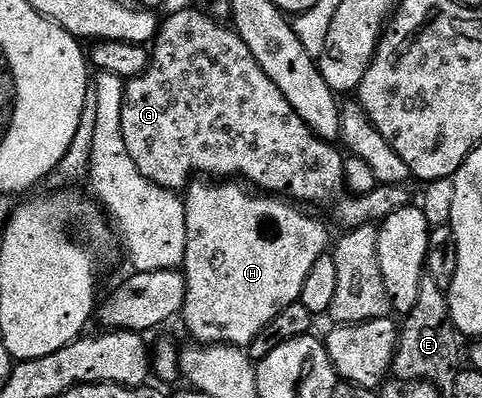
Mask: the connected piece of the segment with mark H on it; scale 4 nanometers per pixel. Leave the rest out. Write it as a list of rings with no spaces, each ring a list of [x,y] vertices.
[[[238,182],[191,183],[185,189],[184,203],[186,304],[182,307],[181,319],[186,320],[187,330],[198,339],[195,341],[199,345],[249,346],[280,310],[301,301],[308,273],[319,258],[327,255],[332,236],[330,240],[325,222],[309,216],[305,207],[285,198],[247,190]]]

